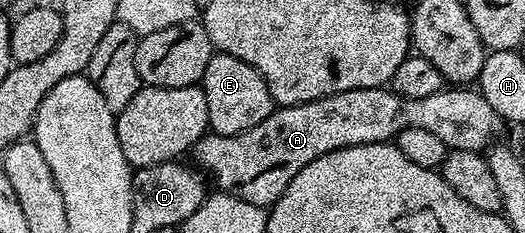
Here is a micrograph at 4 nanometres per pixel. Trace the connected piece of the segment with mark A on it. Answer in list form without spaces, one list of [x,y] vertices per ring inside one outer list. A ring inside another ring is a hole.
[[[448,86],[443,92],[429,94],[427,98],[406,98],[387,87],[355,88],[323,96],[305,104],[277,107],[266,118],[262,118],[258,126],[250,126],[250,130],[242,130],[242,134],[229,136],[205,134],[196,143],[194,155],[197,160],[195,163],[207,173],[210,180],[212,175],[212,180],[216,183],[215,187],[219,191],[228,192],[254,206],[268,210],[286,190],[286,186],[290,186],[294,174],[298,174],[302,166],[310,166],[310,162],[314,162],[314,158],[322,154],[330,154],[334,150],[359,144],[386,144],[395,141],[396,136],[407,128],[430,130],[430,134],[442,138],[442,142],[450,150],[457,148],[483,153],[499,137],[496,135],[499,134],[500,127],[502,127],[500,116],[490,107],[490,102],[482,98],[480,91],[472,86]]]

